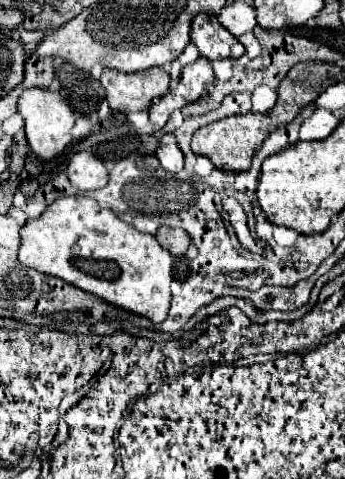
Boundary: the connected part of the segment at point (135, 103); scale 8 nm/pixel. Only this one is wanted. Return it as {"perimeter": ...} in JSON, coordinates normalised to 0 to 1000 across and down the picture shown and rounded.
{"perimeter":[[[441,142],[394,154],[359,154],[336,146],[301,146],[290,163],[307,209],[336,234],[406,234],[423,230],[452,205],[487,192],[493,154],[475,142]]]}

